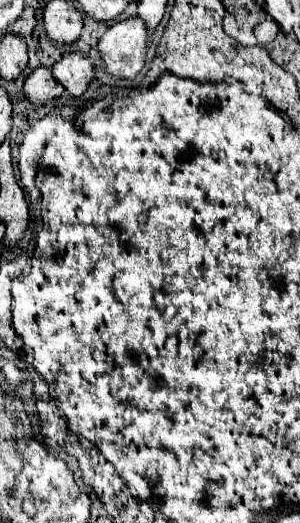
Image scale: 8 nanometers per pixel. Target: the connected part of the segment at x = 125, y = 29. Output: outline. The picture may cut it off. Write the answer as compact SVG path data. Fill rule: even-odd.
M126 19L108 27L98 41L100 59L108 75L134 79L146 59L146 27L140 19Z

